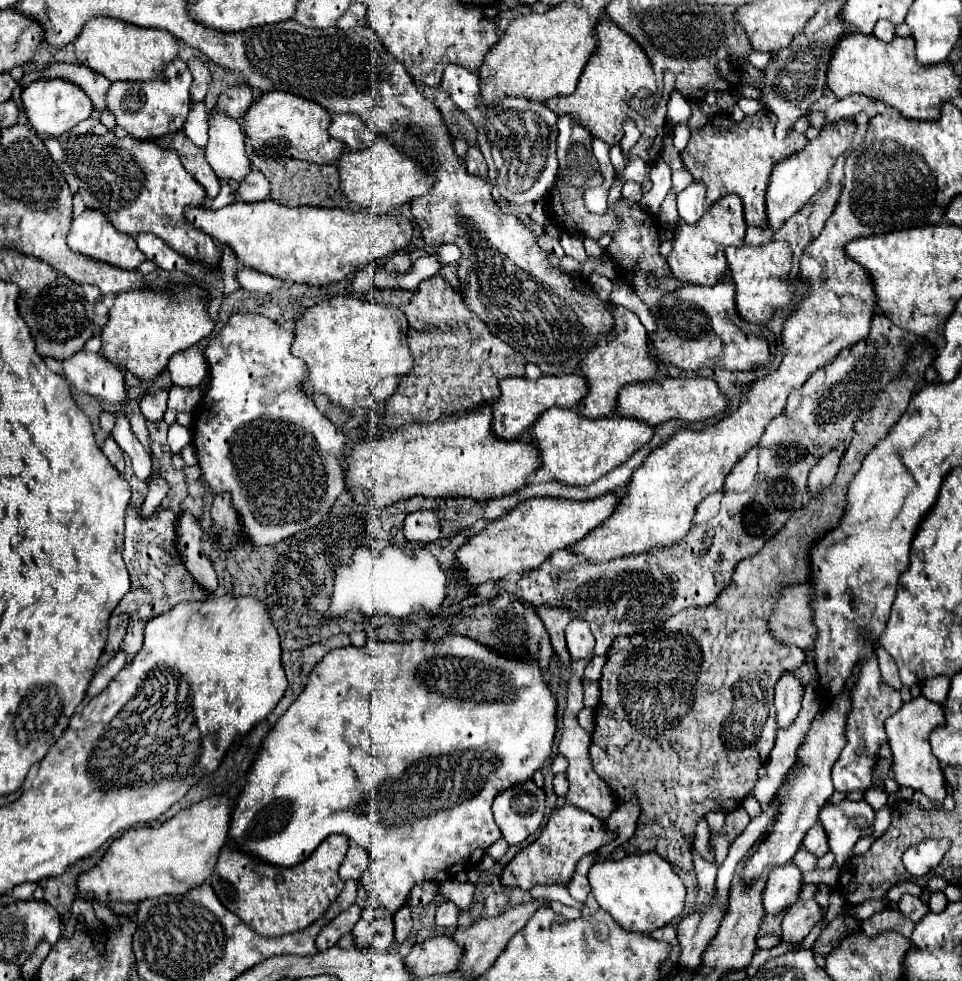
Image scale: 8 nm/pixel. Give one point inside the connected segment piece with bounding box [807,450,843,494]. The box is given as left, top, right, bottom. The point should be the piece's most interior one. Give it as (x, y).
(821, 476)

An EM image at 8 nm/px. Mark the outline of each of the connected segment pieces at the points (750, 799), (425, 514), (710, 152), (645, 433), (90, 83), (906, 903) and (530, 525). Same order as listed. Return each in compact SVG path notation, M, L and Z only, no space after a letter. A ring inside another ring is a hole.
M748 795L742 800L741 806L749 814L751 819L755 818L762 812L761 804L759 804L752 795Z
M419 510L419 512L411 512L407 514L405 522L403 522L403 534L409 542L433 542L441 536L441 528L439 528L439 518L435 512L429 510Z
M769 110L745 116L741 122L733 122L731 118L723 118L723 114L715 114L707 122L707 126L703 126L699 132L691 132L689 144L681 152L681 160L685 168L693 174L695 182L705 184L707 204L713 204L727 194L737 194L743 200L745 222L757 228L767 226L765 194L773 166L793 156L809 142L805 134L799 132L793 132L785 142L777 142L773 130L775 130L775 114Z
M551 408L539 416L531 434L533 442L541 450L541 468L553 472L563 484L583 486L599 480L603 474L623 464L633 452L643 448L655 436L655 428L647 422L615 414L591 420L579 416L575 410Z
M51 62L51 64L43 66L43 68L37 68L37 76L39 78L63 78L63 80L69 80L69 82L77 84L89 96L95 110L99 110L99 112L107 110L105 108L105 92L107 92L111 82L103 74L91 70L91 68L83 66L83 64Z
M905 894L901 900L899 900L899 912L909 918L913 924L917 924L929 910L923 906L923 902L917 898L917 896L911 896L911 894Z
M605 494L587 502L563 500L563 498L529 498L523 500L509 514L493 520L477 536L467 540L455 554L459 570L465 574L469 586L483 584L487 580L501 580L511 572L531 572L541 566L553 550L569 548L583 540L591 528L597 528L615 510L617 496Z

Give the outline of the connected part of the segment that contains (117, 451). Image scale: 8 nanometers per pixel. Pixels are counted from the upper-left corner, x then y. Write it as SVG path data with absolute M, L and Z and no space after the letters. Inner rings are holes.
M109 436L107 440L105 440L105 444L103 444L103 454L109 458L109 462L123 474L123 468L125 468L125 460L123 460L123 450L117 446L117 442Z

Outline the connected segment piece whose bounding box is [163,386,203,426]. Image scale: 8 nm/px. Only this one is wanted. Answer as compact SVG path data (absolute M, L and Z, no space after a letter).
M173 386L169 392L169 402L167 402L167 412L163 416L163 422L167 426L171 426L179 412L193 412L197 408L197 404L201 402L201 398L203 398L201 388Z

